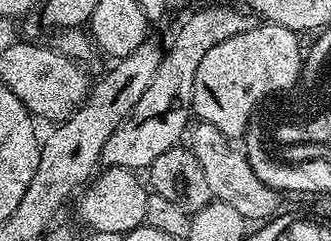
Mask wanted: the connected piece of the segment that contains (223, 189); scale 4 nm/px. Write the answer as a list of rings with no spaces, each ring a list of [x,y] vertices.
[[[197,122],[189,132],[188,145],[203,168],[210,194],[215,200],[235,208],[250,223],[265,222],[279,212],[281,194],[257,179],[251,169],[249,158],[241,150],[236,151],[231,138],[223,135],[222,131],[217,130],[212,124]]]

